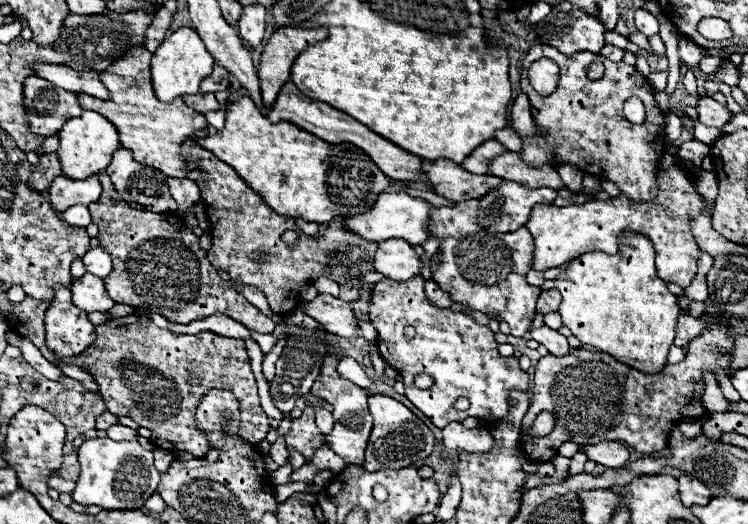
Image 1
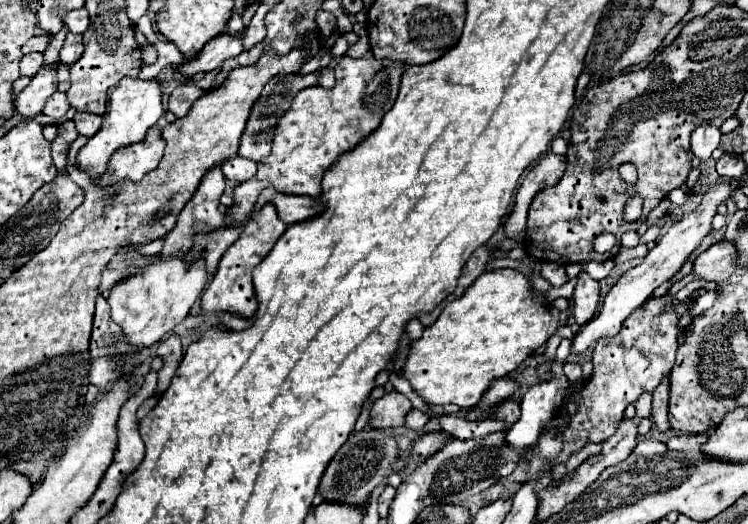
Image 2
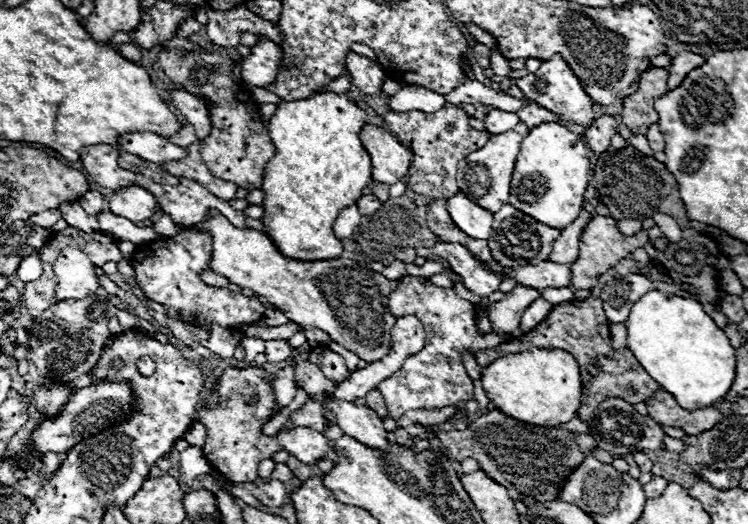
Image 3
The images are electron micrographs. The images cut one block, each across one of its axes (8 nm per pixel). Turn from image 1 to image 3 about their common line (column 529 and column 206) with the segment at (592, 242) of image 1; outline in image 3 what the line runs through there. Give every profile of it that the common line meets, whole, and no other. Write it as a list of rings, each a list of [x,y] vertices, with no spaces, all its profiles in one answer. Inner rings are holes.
[[[210,212],[210,218],[200,222],[198,230],[208,230],[212,234],[210,268],[216,274],[222,274],[232,284],[268,298],[268,302],[284,312],[286,318],[302,326],[324,330],[332,342],[338,342],[368,364],[390,354],[392,326],[396,318],[390,314],[388,306],[382,304],[378,286],[386,286],[388,296],[392,290],[396,290],[396,280],[388,280],[374,272],[368,264],[348,258],[314,262],[288,258],[262,232],[236,228],[218,212]]]

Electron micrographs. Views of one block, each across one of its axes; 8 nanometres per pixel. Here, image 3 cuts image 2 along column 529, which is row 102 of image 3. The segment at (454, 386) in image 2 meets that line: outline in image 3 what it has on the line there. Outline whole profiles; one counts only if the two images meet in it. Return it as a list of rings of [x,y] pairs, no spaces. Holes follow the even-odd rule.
[[[316,92],[304,100],[292,100],[292,102],[286,102],[282,100],[280,104],[276,104],[276,112],[274,116],[270,118],[270,126],[268,126],[268,134],[276,146],[276,158],[270,160],[270,166],[266,166],[266,172],[264,172],[264,182],[262,182],[262,190],[266,194],[266,200],[264,200],[264,218],[262,218],[262,224],[266,226],[266,230],[270,232],[270,238],[272,242],[278,246],[278,250],[284,250],[286,256],[292,256],[292,258],[298,258],[298,260],[332,260],[332,258],[340,258],[342,254],[342,242],[334,236],[332,232],[332,224],[334,220],[338,218],[340,210],[344,210],[346,206],[352,206],[358,202],[358,198],[362,196],[362,188],[366,188],[366,184],[372,180],[372,162],[370,162],[370,154],[368,150],[364,148],[362,140],[360,140],[360,130],[366,126],[366,112],[362,108],[358,108],[358,104],[354,102],[354,98],[344,92],[344,94],[336,94],[336,92]]]

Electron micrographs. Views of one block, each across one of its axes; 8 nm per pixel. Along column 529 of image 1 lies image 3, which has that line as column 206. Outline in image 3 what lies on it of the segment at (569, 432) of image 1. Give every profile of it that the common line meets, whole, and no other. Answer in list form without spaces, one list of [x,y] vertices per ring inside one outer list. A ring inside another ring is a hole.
[[[224,368],[222,376],[216,380],[216,388],[220,392],[220,404],[214,410],[202,408],[198,412],[198,420],[206,426],[206,444],[204,456],[218,472],[226,474],[232,482],[254,482],[258,480],[258,464],[276,452],[282,450],[276,436],[264,436],[262,428],[268,424],[278,408],[276,408],[276,392],[274,392],[274,374],[264,368]],[[250,394],[258,396],[258,404],[248,404],[246,398]]]

